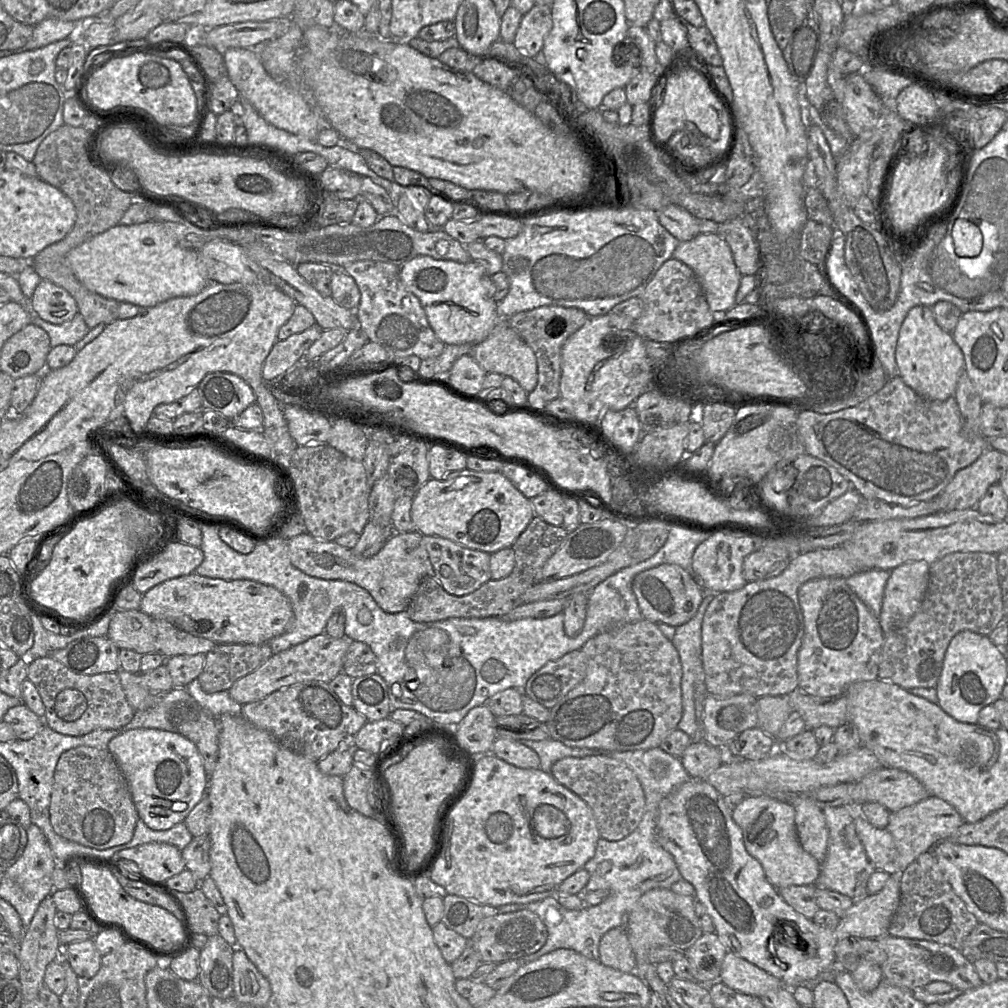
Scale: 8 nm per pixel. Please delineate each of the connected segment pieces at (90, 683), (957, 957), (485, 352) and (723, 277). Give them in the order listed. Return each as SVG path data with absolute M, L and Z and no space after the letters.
M45 656L29 664L27 679L35 685L45 706L44 723L57 733L83 736L97 729L120 729L133 719L135 710L126 698L118 672L78 674Z
M888 933L878 938L878 942L887 954L887 960L881 965L883 978L893 985L912 990L944 981L965 992L983 984L972 961L953 947L926 940L893 937Z
M501 319L490 334L474 346L471 355L486 371L508 376L516 380L527 392L531 392L537 384L537 360L533 350L519 333L510 327L507 320Z
M699 234L690 241L680 242L672 258L694 271L711 312L727 312L734 307L742 275L735 265L732 251L726 241L717 234Z

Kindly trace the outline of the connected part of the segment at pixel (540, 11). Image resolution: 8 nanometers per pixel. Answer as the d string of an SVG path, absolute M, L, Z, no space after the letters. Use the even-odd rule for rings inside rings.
M535 4L523 15L513 44L524 55L535 58L551 29L551 6Z

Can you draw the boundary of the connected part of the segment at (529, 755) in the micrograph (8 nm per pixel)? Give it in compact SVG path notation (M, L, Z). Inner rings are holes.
M497 737L492 745L491 753L519 768L540 768L538 754L519 740Z

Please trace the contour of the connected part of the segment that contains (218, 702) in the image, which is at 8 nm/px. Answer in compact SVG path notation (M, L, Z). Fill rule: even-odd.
M197 678L186 686L186 690L199 706L211 713L215 718L223 714L242 715L243 705L234 701L228 691L207 693L202 689Z

